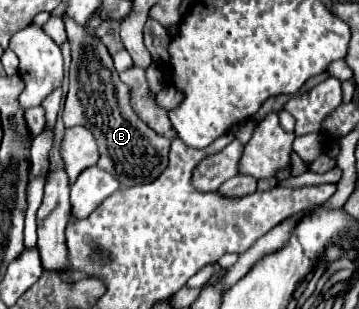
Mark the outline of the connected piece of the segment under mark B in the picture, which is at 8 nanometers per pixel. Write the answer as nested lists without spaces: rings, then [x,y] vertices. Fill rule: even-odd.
[[[62,16],[62,20],[72,48],[70,88],[64,106],[66,128],[80,124],[94,134],[102,156],[102,162],[98,162],[98,166],[114,174],[122,186],[154,182],[168,166],[170,140],[158,136],[140,118],[136,118],[130,106],[130,90],[118,78],[118,72],[112,64],[106,46],[98,42],[96,36],[86,26],[76,24],[70,16]]]

